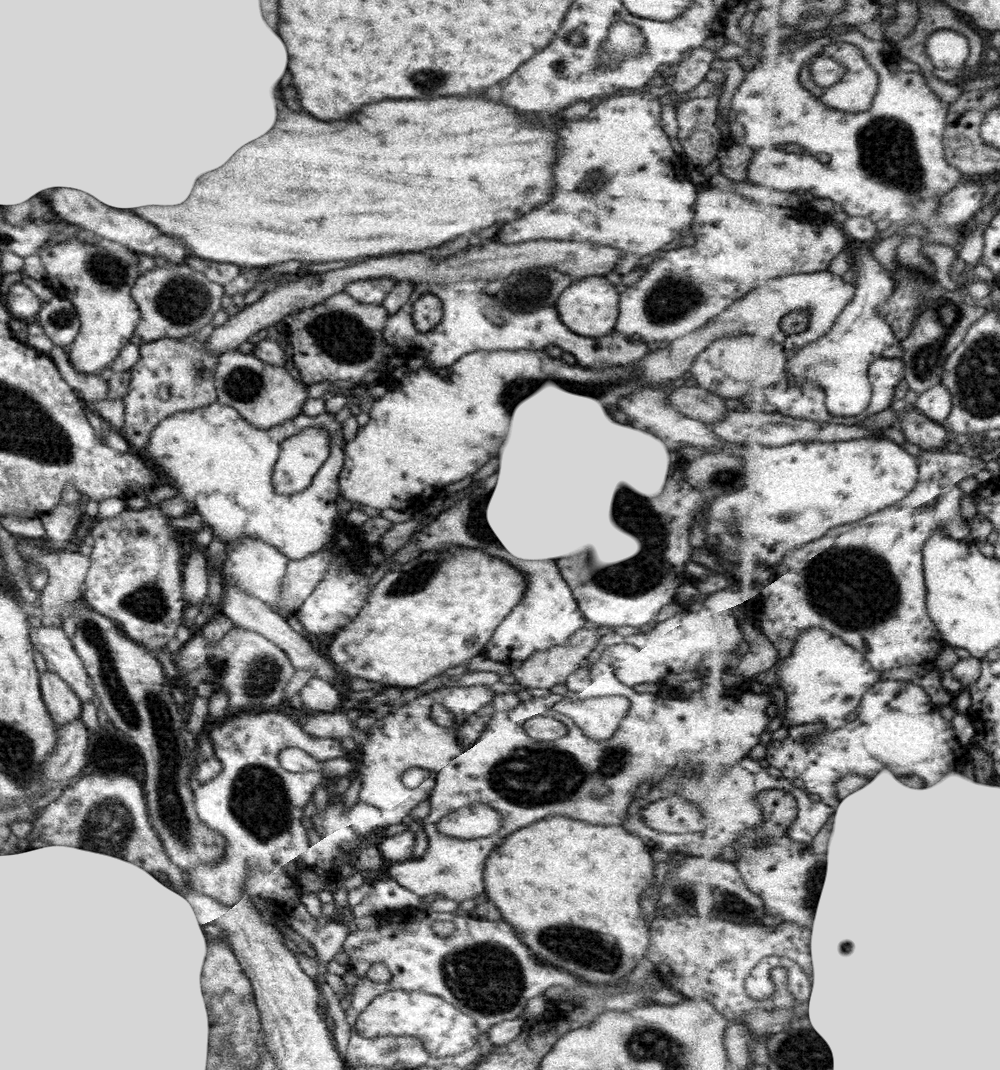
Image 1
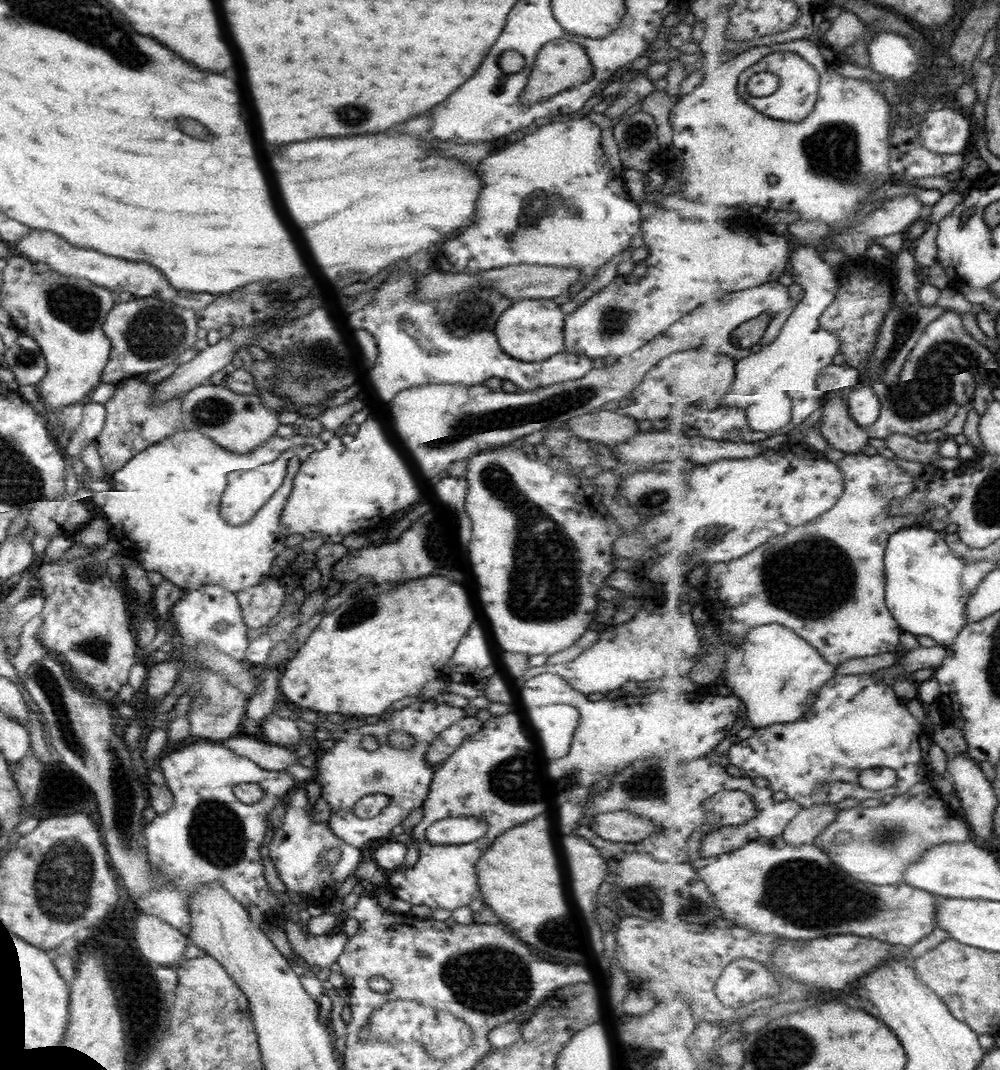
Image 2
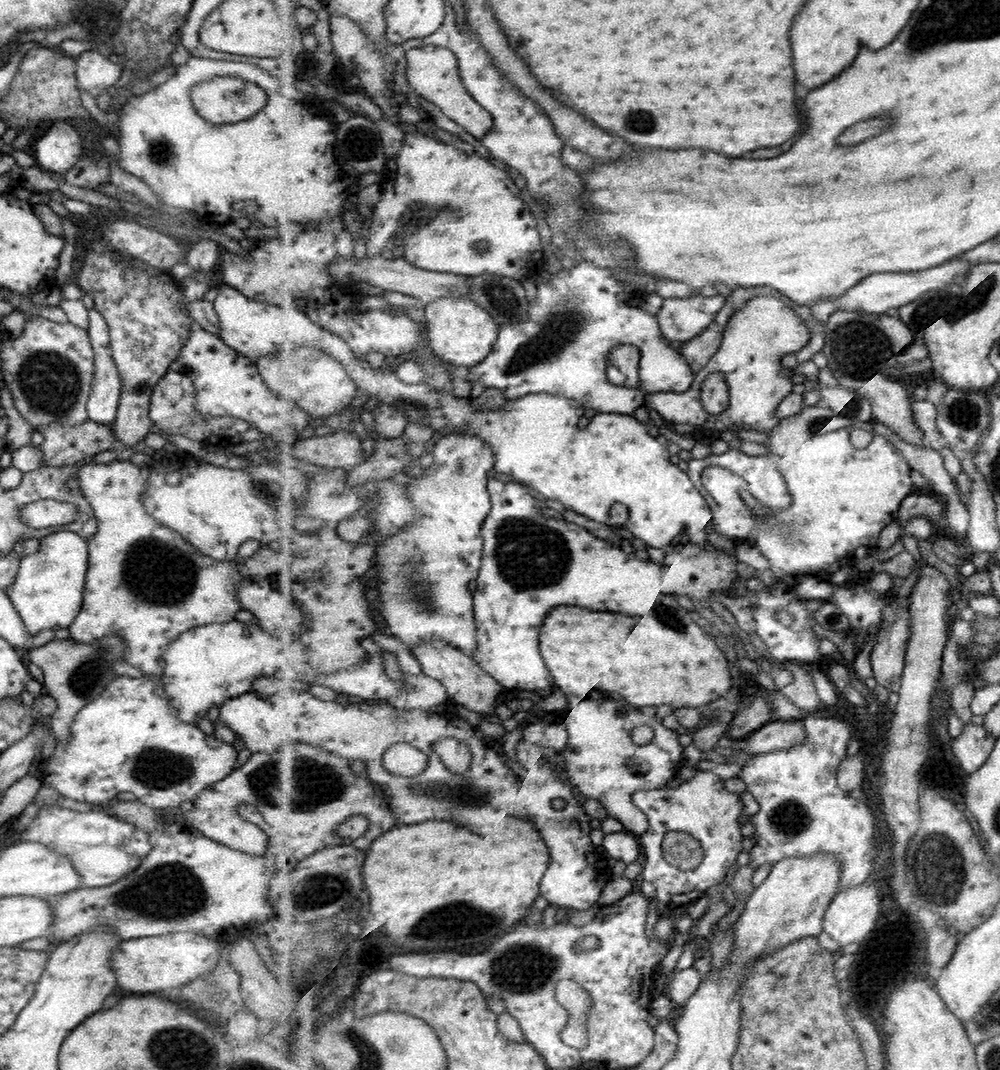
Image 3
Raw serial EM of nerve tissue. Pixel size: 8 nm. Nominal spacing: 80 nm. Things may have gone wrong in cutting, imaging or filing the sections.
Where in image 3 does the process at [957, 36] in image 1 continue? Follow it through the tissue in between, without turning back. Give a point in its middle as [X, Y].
[95, 74]

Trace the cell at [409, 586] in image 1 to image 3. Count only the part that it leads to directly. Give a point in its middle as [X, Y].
[642, 644]

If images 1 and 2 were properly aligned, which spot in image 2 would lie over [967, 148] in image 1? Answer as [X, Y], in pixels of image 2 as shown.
[913, 151]

